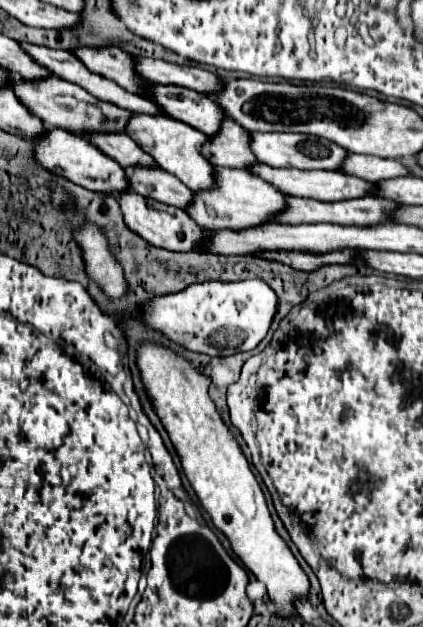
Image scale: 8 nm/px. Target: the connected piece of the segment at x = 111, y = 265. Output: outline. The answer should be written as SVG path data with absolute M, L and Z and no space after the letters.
M80 224L76 230L76 240L84 250L88 276L94 278L110 298L122 296L126 292L126 280L122 268L110 254L104 234L92 224Z

